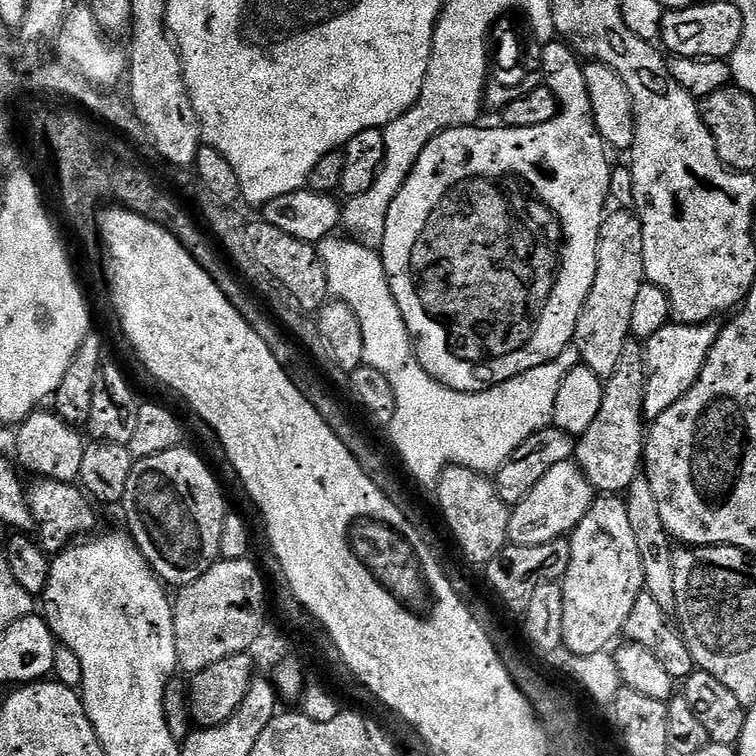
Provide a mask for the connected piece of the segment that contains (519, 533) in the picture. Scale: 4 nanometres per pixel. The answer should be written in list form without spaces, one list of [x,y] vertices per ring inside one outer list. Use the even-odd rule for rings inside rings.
[[[567,460],[558,462],[546,473],[546,478],[526,494],[526,498],[511,509],[508,538],[518,546],[542,546],[551,540],[567,537],[582,522],[590,510],[594,489],[580,465]]]

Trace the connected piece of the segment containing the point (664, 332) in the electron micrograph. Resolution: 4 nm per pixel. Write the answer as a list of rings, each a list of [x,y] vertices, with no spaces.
[[[669,322],[658,334],[654,334],[643,345],[644,366],[648,369],[648,381],[644,391],[644,419],[651,422],[659,418],[678,398],[682,398],[694,386],[706,366],[706,358],[720,337],[721,325],[716,322],[707,324],[677,324]]]

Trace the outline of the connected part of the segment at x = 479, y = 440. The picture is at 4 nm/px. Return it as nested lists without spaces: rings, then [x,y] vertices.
[[[351,238],[345,241],[345,244],[321,243],[318,248],[320,260],[326,270],[329,293],[335,299],[346,302],[350,310],[354,310],[362,326],[364,364],[386,374],[386,382],[390,382],[394,390],[396,413],[390,431],[392,444],[396,447],[401,462],[408,467],[409,474],[418,483],[429,486],[435,485],[445,468],[453,464],[470,468],[475,472],[495,474],[506,462],[506,458],[514,454],[514,450],[518,450],[518,446],[522,446],[526,438],[530,438],[530,434],[552,424],[554,398],[558,398],[558,386],[562,386],[562,378],[566,378],[566,374],[580,364],[578,350],[570,346],[562,350],[558,358],[542,366],[534,366],[534,370],[526,370],[526,374],[496,384],[487,392],[459,392],[447,388],[445,384],[435,380],[418,362],[412,347],[412,335],[408,333],[408,327],[402,318],[402,310],[398,310],[398,302],[394,302],[394,294],[390,290],[388,275],[384,273],[384,262],[379,251],[362,246]]]

